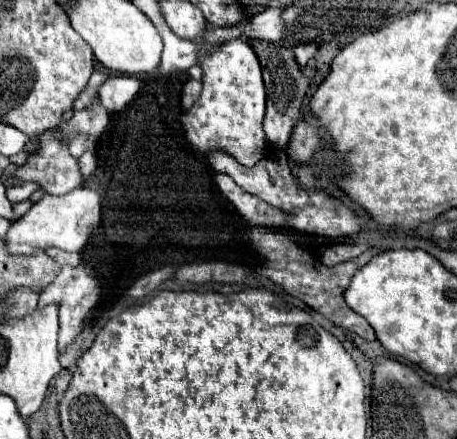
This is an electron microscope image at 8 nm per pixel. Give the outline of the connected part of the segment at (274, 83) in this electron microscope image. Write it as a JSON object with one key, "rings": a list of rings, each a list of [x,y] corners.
{"rings":[[[250,42],[252,48],[256,50],[260,64],[262,64],[262,74],[264,74],[264,84],[266,84],[266,116],[264,116],[264,132],[268,138],[270,146],[284,148],[288,144],[288,138],[292,134],[292,128],[300,116],[300,104],[308,92],[308,80],[304,78],[304,72],[296,64],[296,58],[290,48],[272,44],[272,42]]]}

